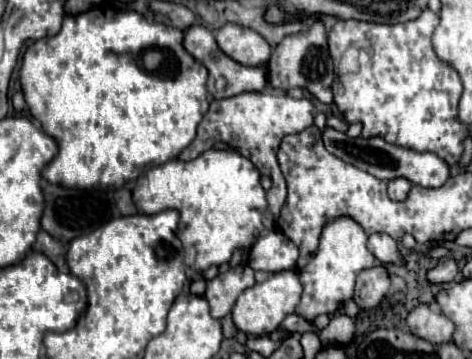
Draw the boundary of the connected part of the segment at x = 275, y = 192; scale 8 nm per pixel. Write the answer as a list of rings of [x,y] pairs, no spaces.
[[[243,92],[231,98],[223,98],[223,100],[213,100],[209,106],[209,112],[203,116],[203,122],[199,124],[197,130],[197,138],[191,142],[189,148],[183,150],[181,158],[189,160],[189,158],[197,158],[197,154],[201,154],[201,150],[209,148],[209,122],[213,122],[213,134],[211,140],[215,140],[215,130],[217,130],[217,138],[225,144],[229,144],[235,152],[239,152],[241,156],[249,158],[255,168],[259,170],[261,176],[269,176],[271,178],[271,188],[267,190],[267,210],[263,216],[263,224],[265,230],[273,230],[275,222],[279,218],[279,210],[285,202],[285,180],[279,180],[279,168],[275,164],[275,156],[281,144],[281,138],[285,138],[287,134],[297,134],[303,132],[305,128],[309,128],[313,124],[313,102],[307,98],[295,100],[289,94],[263,94],[263,92]]]

